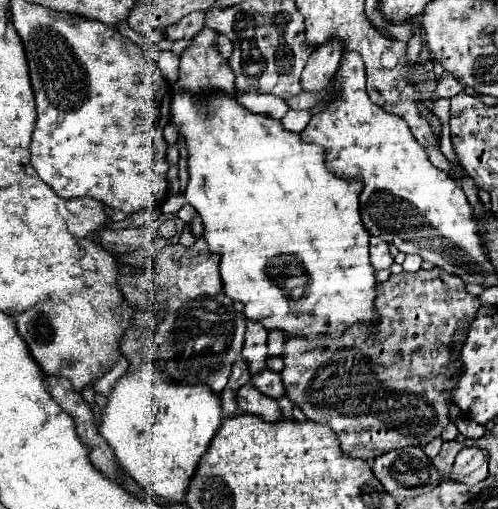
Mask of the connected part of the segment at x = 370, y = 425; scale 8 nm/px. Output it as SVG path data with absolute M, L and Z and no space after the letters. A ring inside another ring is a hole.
M438 267L432 269L432 271L420 269L416 273L402 271L400 275L392 275L388 281L378 285L376 311L380 313L380 321L376 325L358 325L358 327L352 327L350 331L346 331L346 335L342 335L340 339L322 339L322 343L324 343L322 351L306 351L306 343L302 343L302 339L286 339L284 341L284 355L282 355L284 371L280 375L282 375L284 387L286 387L286 395L292 399L294 405L298 405L304 411L306 419L316 421L316 423L324 423L330 429L334 429L334 433L340 439L342 451L346 455L354 457L354 459L366 459L368 461L368 459L376 459L378 455L384 455L386 451L404 449L404 447L410 447L410 445L426 447L432 439L440 437L444 427L450 423L452 389L456 387L456 383L460 379L460 371L462 371L462 359L460 357L452 357L452 353L450 353L450 347L454 343L454 333L458 329L468 331L468 327L476 319L480 307L482 307L482 303L464 289L464 281L460 277L456 277L452 273L446 273L446 271L438 269Z

